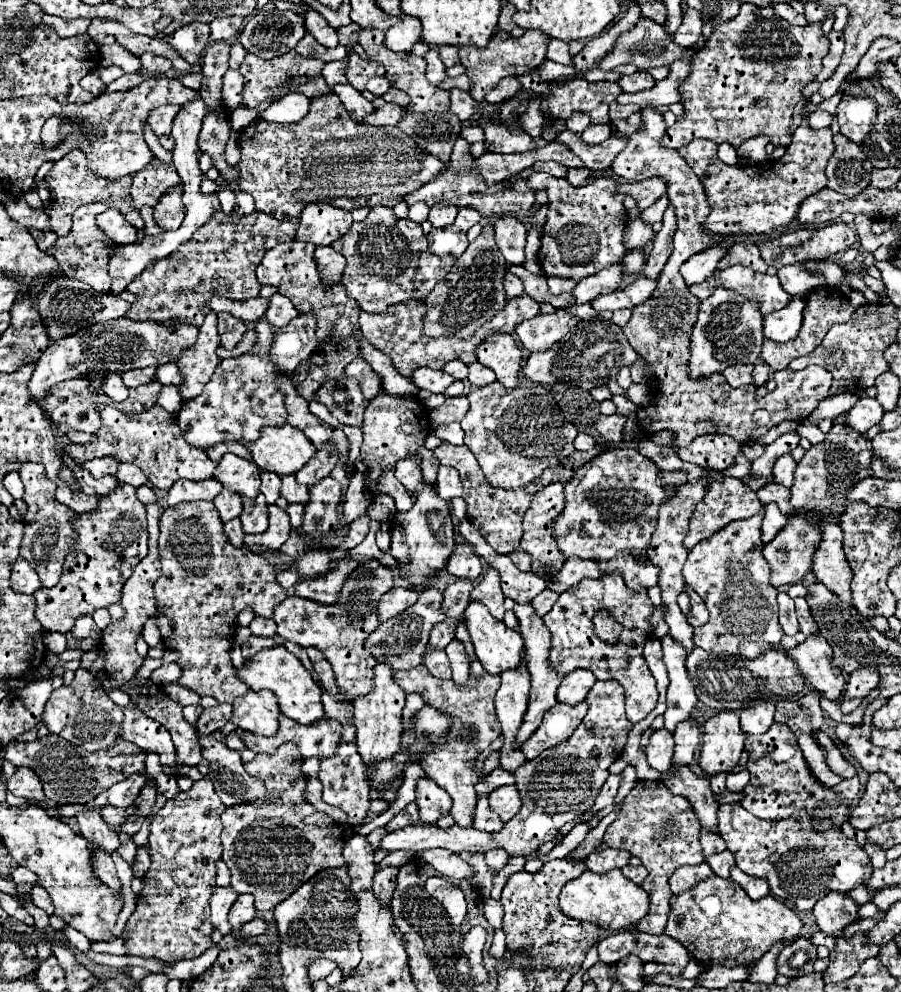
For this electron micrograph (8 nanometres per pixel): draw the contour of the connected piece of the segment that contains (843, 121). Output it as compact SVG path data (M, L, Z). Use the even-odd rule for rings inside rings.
M842 96L842 102L836 108L836 118L840 124L840 132L850 138L852 142L862 142L876 118L876 102L874 98L852 98L852 96Z

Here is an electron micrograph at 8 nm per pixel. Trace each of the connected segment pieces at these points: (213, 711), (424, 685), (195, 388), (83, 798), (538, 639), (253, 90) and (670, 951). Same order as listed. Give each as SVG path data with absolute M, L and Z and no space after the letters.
M216 704L204 708L196 728L200 730L200 734L212 734L214 730L220 730L230 720L230 712L232 712L232 704Z
M478 660L470 664L470 678L464 686L456 686L454 680L442 680L432 676L426 666L416 666L412 670L398 670L394 672L396 682L406 690L406 692L420 692L428 704L434 708L448 712L454 716L454 726L450 728L448 740L438 742L432 752L422 756L420 766L426 770L428 778L432 778L440 788L444 788L454 804L452 804L452 818L456 820L458 826L462 828L472 828L474 826L474 810L476 810L476 782L480 776L472 770L472 760L478 758L482 750L486 750L498 736L498 718L494 718L494 694L498 690L500 676L488 674Z
M208 312L204 318L204 324L200 326L200 336L194 348L186 350L178 360L178 368L184 374L184 386L182 386L182 398L190 400L198 396L204 388L204 384L210 380L218 366L218 356L216 348L220 346L218 342L218 332L216 332L216 312Z
M48 734L34 742L12 740L4 750L4 760L12 762L14 766L32 768L44 784L46 798L58 804L86 804L130 774L144 772L144 754L134 744L120 740L110 750L86 752L80 746L74 746L54 734Z
M516 602L516 606L514 606L514 614L516 614L518 622L520 622L518 630L522 632L524 642L526 642L526 646L524 646L524 660L526 660L528 672L530 672L530 676L532 676L528 710L526 710L526 714L524 714L522 730L518 730L518 746L520 746L520 744L522 744L526 738L530 738L530 734L540 726L542 716L558 702L558 700L556 700L556 690L558 690L558 686L560 686L560 682L562 682L562 676L558 676L558 672L554 670L554 666L552 666L550 660L548 660L552 634L550 634L550 630L544 626L542 618L534 612L534 608L532 608L530 604L518 604L518 602Z
M290 50L290 52L282 54L282 56L276 56L276 58L272 58L272 60L262 60L262 58L254 56L254 54L248 54L248 56L244 58L244 62L240 64L240 72L242 72L242 76L244 76L244 92L242 92L242 96L244 96L244 106L254 108L254 106L258 106L260 102L274 101L276 96L270 95L269 89L278 86L278 82L288 82L292 76L298 76L298 74L310 74L310 82L308 82L306 86L300 86L298 92L304 92L304 94L310 96L310 98L314 98L314 96L318 96L318 94L330 92L328 86L326 86L326 82L324 82L324 78L322 78L322 74L320 74L322 66L324 66L324 62L302 58L302 56L296 54L294 50Z
M622 930L610 934L608 938L598 942L598 954L602 962L616 964L620 958L628 954L636 954L642 962L658 962L658 964L674 964L684 968L690 960L688 950L674 942L670 936L650 936L640 930Z

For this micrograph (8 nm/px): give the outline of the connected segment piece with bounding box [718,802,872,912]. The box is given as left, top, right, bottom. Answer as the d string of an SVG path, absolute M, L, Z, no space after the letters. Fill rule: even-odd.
M740 802L722 804L718 810L718 832L742 872L764 878L774 898L794 904L792 908L802 912L812 910L818 898L828 892L846 894L854 890L872 874L868 854L854 840L846 838L840 830L830 830L830 834L812 832L812 816L807 812L793 814L782 822L770 822L744 810Z

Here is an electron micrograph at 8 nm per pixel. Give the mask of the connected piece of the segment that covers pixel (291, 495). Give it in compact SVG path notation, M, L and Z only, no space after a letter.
M294 474L282 476L282 496L292 504L292 502L300 502L300 504L308 504L310 502L310 488L302 486L294 480Z

